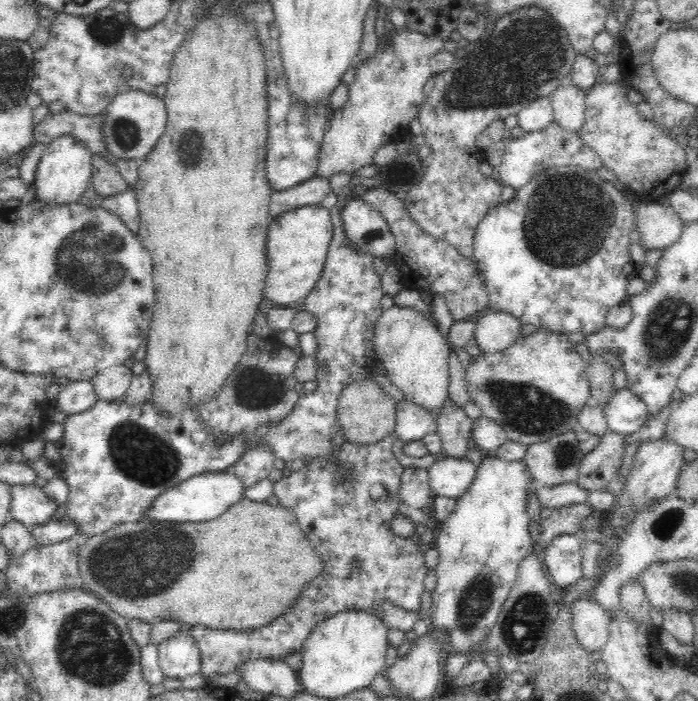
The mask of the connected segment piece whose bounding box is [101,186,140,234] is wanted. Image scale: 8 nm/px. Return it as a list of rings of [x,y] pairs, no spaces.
[[[129,186],[118,194],[104,197],[101,207],[115,214],[133,234],[137,234],[140,227],[140,213],[134,188]]]

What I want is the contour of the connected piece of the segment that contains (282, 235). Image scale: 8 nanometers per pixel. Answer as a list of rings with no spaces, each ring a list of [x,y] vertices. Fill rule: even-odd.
[[[319,204],[314,206],[301,206],[294,210],[286,211],[271,220],[267,233],[266,258],[268,272],[266,275],[263,296],[272,300],[276,306],[290,307],[294,302],[302,302],[318,282],[326,256],[333,238],[334,226],[331,221],[330,211]]]

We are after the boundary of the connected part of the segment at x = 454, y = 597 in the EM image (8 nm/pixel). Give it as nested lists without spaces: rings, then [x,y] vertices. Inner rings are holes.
[[[483,454],[472,484],[456,499],[454,512],[441,522],[442,528],[435,545],[439,551],[435,567],[438,579],[432,592],[433,602],[427,622],[430,631],[448,635],[450,647],[447,649],[452,655],[470,657],[487,640],[516,581],[520,562],[536,551],[536,544],[528,531],[530,519],[527,515],[527,498],[528,493],[531,493],[530,484],[533,483],[523,459],[506,461],[495,454]]]

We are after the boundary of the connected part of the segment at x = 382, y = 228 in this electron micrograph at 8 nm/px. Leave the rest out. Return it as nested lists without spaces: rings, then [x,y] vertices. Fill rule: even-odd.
[[[353,197],[344,204],[340,217],[352,248],[392,262],[395,237],[380,211],[366,204],[362,198]]]

